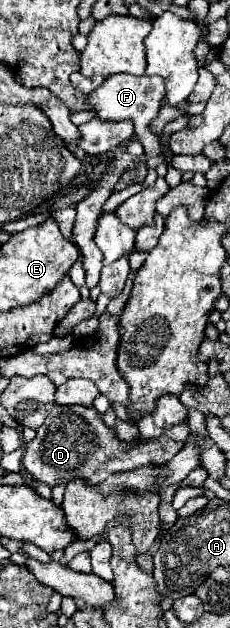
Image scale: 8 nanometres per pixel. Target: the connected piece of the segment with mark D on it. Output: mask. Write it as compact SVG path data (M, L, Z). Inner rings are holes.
M55 405L41 429L37 429L37 437L25 445L23 465L35 481L41 481L49 487L55 487L59 483L67 485L71 479L81 479L85 485L97 485L97 481L103 481L105 477L109 477L109 473L119 473L121 469L133 469L137 465L153 463L163 465L183 447L185 443L181 441L161 437L159 441L153 441L149 445L131 445L131 449L127 451L125 441L119 441L113 431L101 421L101 417L97 419L97 411L93 407Z

